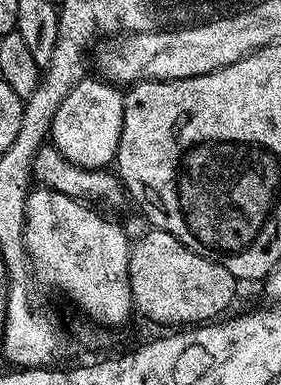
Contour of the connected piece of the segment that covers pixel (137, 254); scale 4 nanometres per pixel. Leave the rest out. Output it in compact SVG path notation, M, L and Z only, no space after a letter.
M146 229L138 240L133 240L128 261L128 281L133 310L166 327L162 329L186 329L225 316L240 287L239 279L232 277L224 265L216 265L216 261L200 257L200 253L192 253L192 249L172 237L172 233L157 229Z

